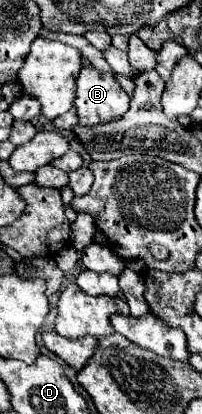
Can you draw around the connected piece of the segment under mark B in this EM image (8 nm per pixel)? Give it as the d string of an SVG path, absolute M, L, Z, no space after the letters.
M87 65L77 77L73 105L81 125L97 125L121 117L127 111L129 95L111 73L99 73L93 65Z

